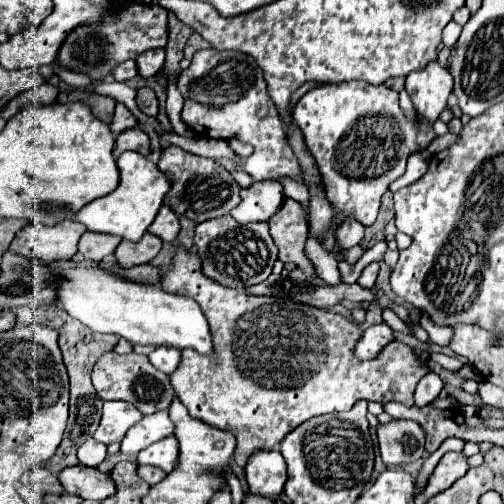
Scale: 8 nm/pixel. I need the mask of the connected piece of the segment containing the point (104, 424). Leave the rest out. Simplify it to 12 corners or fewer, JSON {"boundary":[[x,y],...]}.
{"boundary":[[104,401],[98,443],[120,443],[142,413],[126,401]]}

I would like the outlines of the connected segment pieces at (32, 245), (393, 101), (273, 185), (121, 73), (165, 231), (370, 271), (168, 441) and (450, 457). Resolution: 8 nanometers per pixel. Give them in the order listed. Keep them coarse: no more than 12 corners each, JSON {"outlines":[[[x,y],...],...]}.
{"outlines":[[[30,223],[10,251],[46,265],[78,253],[86,227]],[[310,89],[292,115],[338,225],[372,225],[436,137],[396,91]],[[278,181],[242,189],[232,217],[242,225],[268,221],[282,205]],[[136,61],[116,67],[116,81],[130,81],[138,75]],[[164,205],[148,231],[162,241],[180,233],[176,213]],[[379,262],[363,269],[357,283],[372,289],[375,285]],[[166,437],[136,455],[140,465],[166,473],[178,459],[178,441]],[[446,453],[430,475],[424,495],[430,499],[466,475],[466,457]]]}

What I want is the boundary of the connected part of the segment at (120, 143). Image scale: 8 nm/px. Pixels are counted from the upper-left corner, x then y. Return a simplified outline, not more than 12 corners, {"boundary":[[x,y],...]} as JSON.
{"boundary":[[140,127],[116,137],[114,157],[124,151],[150,153],[150,139]]}

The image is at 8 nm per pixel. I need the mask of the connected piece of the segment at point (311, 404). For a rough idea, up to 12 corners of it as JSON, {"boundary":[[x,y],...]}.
{"boundary":[[182,247],[162,289],[192,297],[216,355],[170,375],[242,469],[358,399],[414,405],[430,367],[332,311],[252,297]]}

